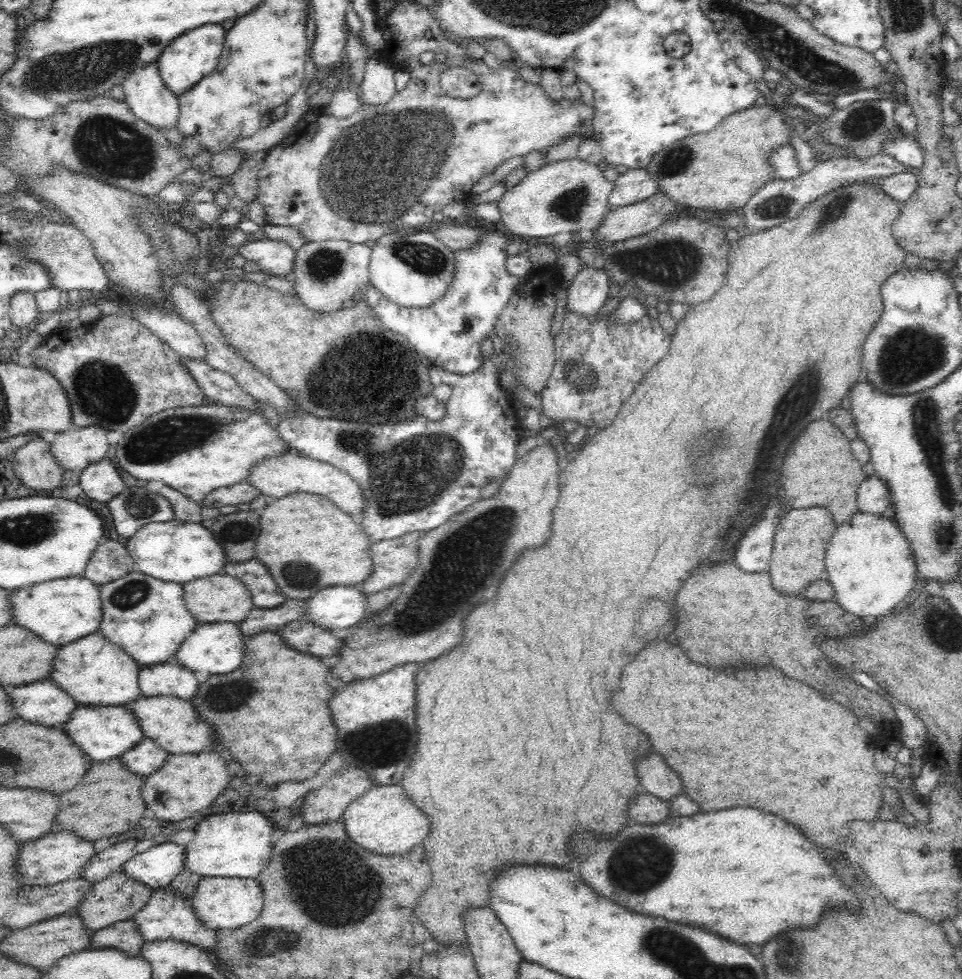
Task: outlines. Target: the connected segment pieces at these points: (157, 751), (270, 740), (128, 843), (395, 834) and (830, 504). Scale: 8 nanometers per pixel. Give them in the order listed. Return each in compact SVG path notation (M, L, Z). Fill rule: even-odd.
M143 737L134 748L125 752L124 756L120 756L120 759L130 772L148 776L162 766L162 762L167 759L168 755L170 755L169 752L160 748L154 740Z
M263 632L246 638L245 651L244 664L240 664L240 668L235 668L228 674L210 675L205 682L199 684L196 696L193 696L189 700L189 703L201 720L208 720L208 724L212 724L212 734L216 736L216 742L224 750L228 750L236 762L240 762L240 766L244 768L244 772L260 776L262 782L266 782L266 784L280 784L280 782L286 782L286 780L302 782L302 780L312 778L324 766L324 762L328 760L328 756L336 750L336 726L332 724L330 710L328 710L328 700L334 694L334 690L330 686L326 686L328 668L318 658L314 658L310 654L300 654L296 650L290 650L290 647L283 641L279 632Z
M128 839L97 852L84 864L81 878L93 884L96 881L104 880L113 872L120 871L122 865L138 853L133 849L136 842L136 839Z
M400 784L375 785L368 789L360 798L353 800L343 812L340 820L344 823L348 838L370 852L378 855L401 855L408 853L416 845L421 845L430 830L430 819L420 810Z
M828 418L816 420L804 428L804 434L800 434L792 442L792 448L788 448L782 468L784 494L792 508L824 507L830 511L836 526L854 516L858 511L857 490L867 476L854 457L850 441Z

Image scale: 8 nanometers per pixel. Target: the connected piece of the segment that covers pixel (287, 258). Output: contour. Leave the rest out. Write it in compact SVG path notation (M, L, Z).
M281 240L248 241L230 253L220 255L218 260L225 259L230 254L243 256L248 263L256 263L261 268L261 278L267 276L286 276L289 278L295 259L294 248Z

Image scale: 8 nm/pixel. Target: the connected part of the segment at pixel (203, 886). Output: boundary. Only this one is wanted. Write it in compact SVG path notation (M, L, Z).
M201 877L190 897L198 920L206 928L221 931L234 930L256 920L264 904L260 883L249 878Z

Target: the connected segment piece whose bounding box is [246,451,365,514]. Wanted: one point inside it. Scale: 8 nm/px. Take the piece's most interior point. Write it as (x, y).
(278, 476)

